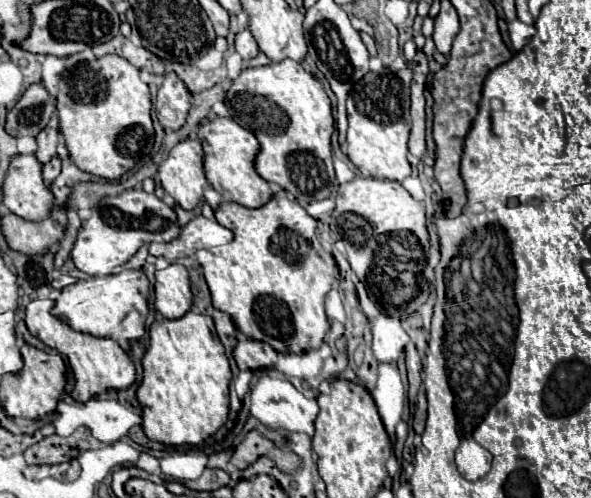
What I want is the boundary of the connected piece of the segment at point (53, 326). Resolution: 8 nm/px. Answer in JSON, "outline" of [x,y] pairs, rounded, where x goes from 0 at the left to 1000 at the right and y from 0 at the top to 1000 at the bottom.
{"outline":[[[61,600],[51,604],[44,616],[44,657],[47,665],[64,677],[74,693],[95,701],[102,713],[115,721],[115,733],[125,749],[125,785],[118,789],[129,805],[149,805],[149,797],[159,797],[179,781],[213,781],[230,761],[230,741],[223,721],[213,713],[213,705],[203,701],[203,693],[193,681],[183,677],[159,677],[149,669],[125,665],[118,653],[105,649],[98,637],[85,629],[88,604],[85,600]]]}

